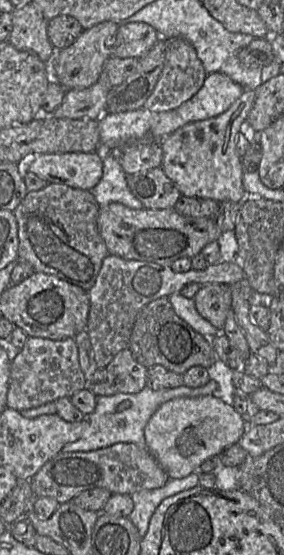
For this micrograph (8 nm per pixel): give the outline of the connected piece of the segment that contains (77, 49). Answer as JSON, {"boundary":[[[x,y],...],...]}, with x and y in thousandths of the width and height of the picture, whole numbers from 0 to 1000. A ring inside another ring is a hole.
{"boundary":[[[398,38],[359,40],[296,54],[246,83],[208,90],[194,117],[201,150],[232,162],[299,160],[338,151],[370,112],[394,101],[391,86],[419,47]]]}

